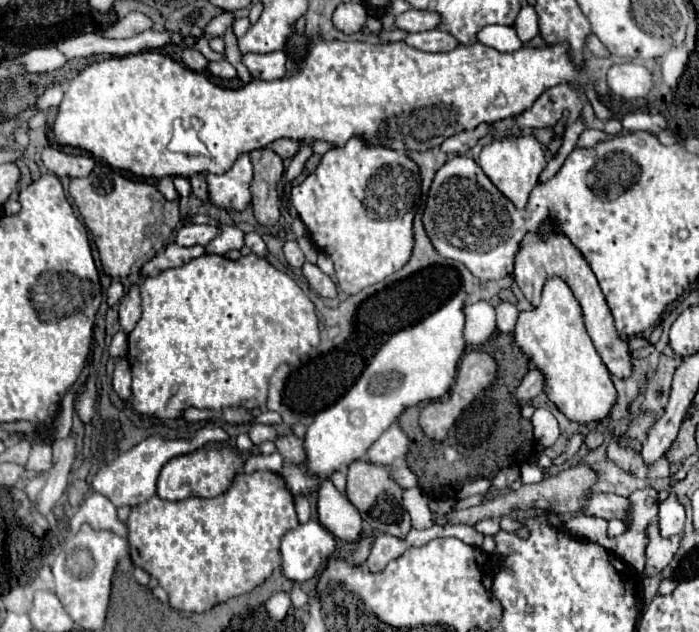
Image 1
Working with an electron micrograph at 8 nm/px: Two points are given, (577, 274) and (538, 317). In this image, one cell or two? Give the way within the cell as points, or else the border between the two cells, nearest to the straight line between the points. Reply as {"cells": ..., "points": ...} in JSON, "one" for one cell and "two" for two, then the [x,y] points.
{"cells":"two","points":[[534,307],[539,306],[541,303],[543,288],[547,280],[554,277],[560,278],[563,282],[567,283],[573,296],[579,301],[585,325]]}

